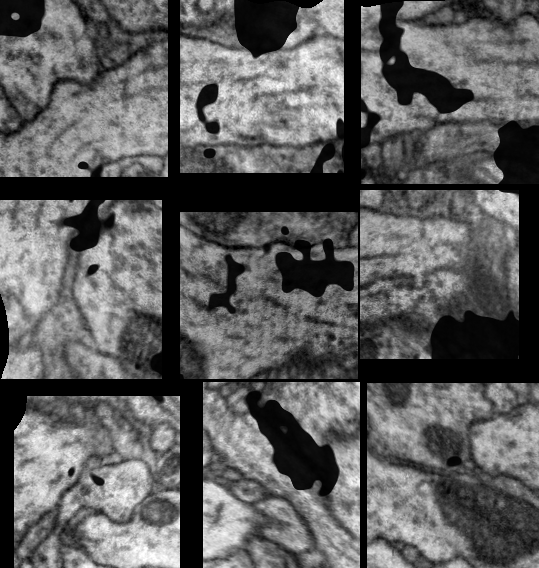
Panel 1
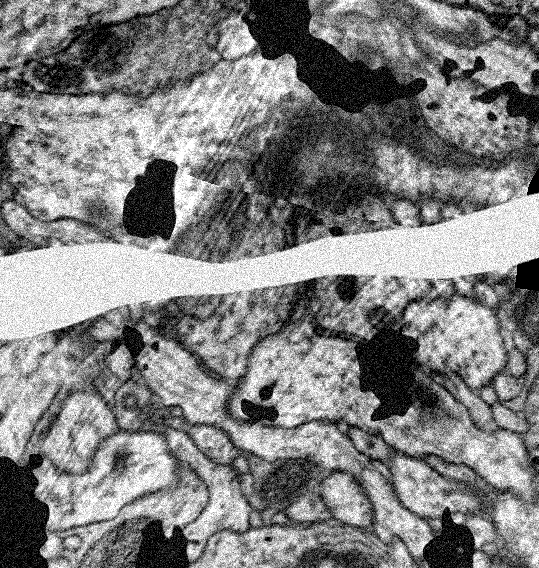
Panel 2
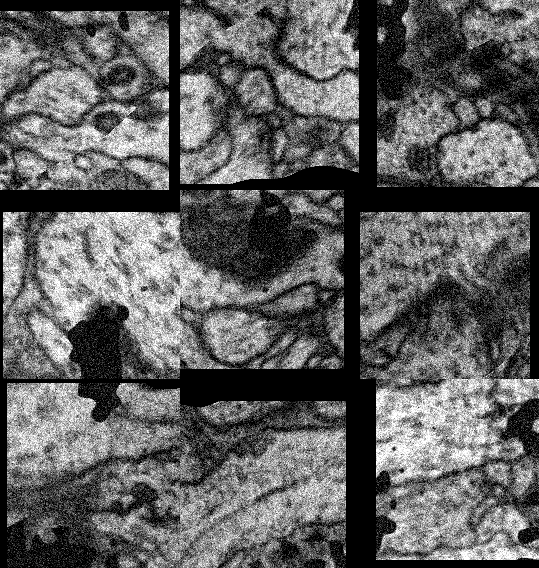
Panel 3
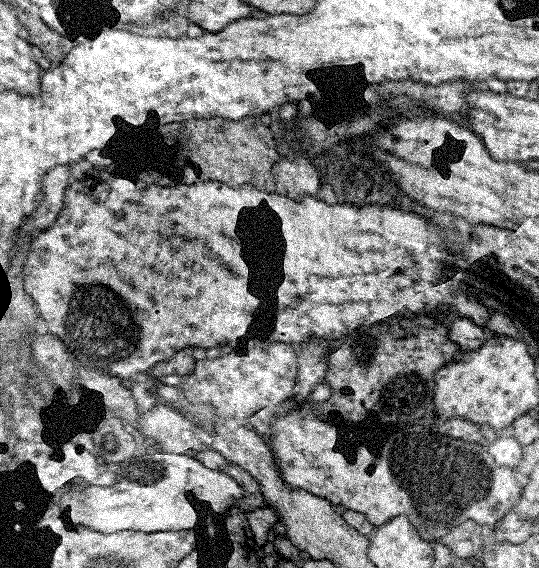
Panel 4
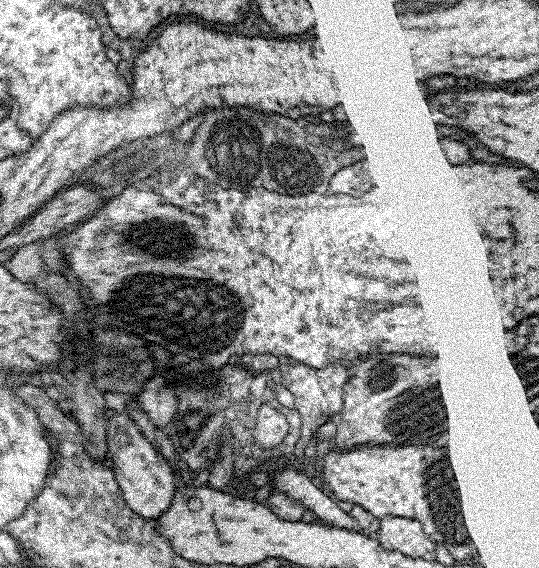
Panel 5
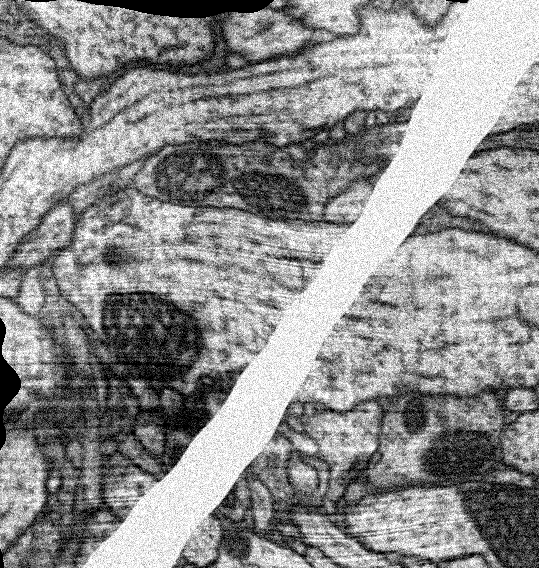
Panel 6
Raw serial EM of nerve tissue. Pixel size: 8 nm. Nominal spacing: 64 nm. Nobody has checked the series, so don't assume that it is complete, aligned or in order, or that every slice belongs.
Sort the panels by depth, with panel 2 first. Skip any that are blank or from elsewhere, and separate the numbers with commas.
2, 3, 1, 4, 6, 5

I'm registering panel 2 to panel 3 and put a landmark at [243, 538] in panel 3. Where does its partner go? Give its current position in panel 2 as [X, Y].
[3, 59]

